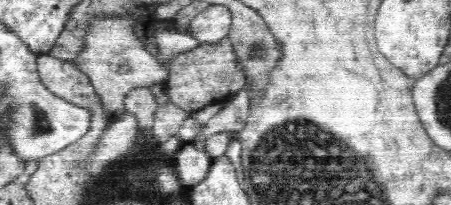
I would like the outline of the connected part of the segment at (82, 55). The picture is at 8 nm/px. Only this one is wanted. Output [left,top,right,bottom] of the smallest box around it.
[73,17,169,119]

